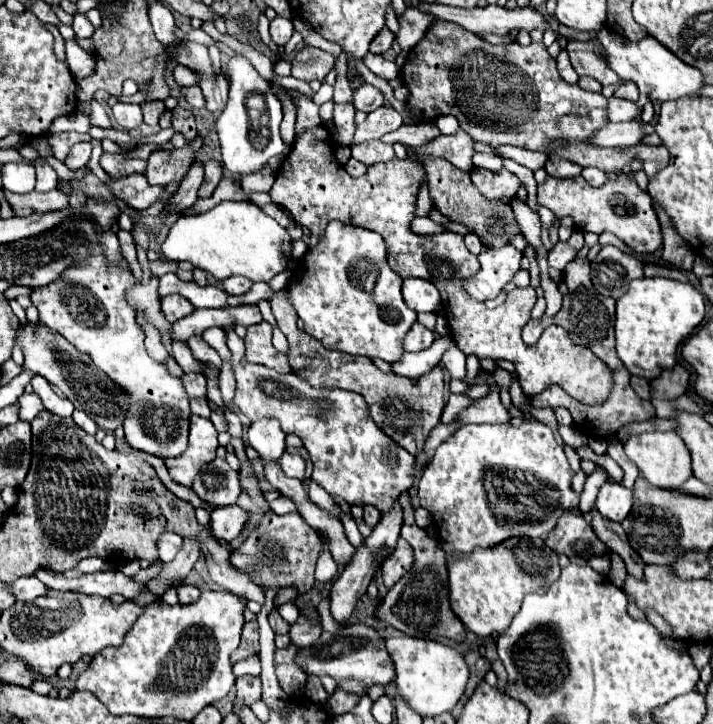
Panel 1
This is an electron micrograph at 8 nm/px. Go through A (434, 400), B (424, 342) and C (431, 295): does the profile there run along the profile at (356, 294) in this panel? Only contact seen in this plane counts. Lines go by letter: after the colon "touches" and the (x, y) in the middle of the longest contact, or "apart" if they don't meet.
A: touches (333, 349)
B: touches (404, 336)
C: touches (404, 300)

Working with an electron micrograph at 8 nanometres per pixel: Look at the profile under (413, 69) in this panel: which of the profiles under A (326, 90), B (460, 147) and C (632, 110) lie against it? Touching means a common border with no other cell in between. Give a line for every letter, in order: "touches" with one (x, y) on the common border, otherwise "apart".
A: apart
B: touches (467, 133)
C: touches (606, 110)

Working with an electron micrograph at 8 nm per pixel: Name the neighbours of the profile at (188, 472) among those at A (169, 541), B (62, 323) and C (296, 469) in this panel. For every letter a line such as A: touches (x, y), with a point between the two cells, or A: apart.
A: apart
B: touches (187, 439)
C: apart

